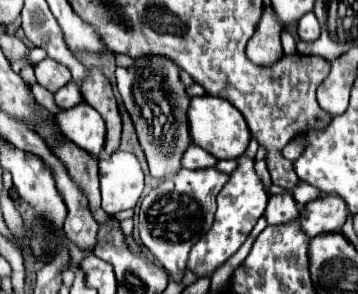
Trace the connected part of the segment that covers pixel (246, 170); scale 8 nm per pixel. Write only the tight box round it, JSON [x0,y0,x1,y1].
[187,154,267,278]

